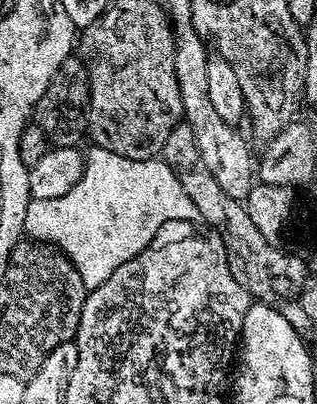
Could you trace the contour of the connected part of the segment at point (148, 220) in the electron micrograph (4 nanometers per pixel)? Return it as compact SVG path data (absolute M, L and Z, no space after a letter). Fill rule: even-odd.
M97 147L86 149L84 156L83 174L70 191L56 199L31 200L24 215L24 233L31 241L44 241L61 249L74 264L76 271L80 271L80 279L86 284L87 290L92 290L100 287L100 283L104 283L104 279L108 279L116 267L151 248L155 240L153 237L161 231L162 225L169 221L195 220L198 208L184 192L181 176L161 159L128 159L124 155L116 155Z

